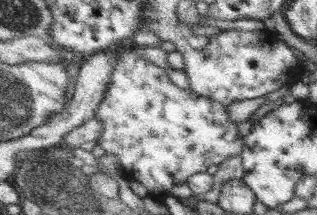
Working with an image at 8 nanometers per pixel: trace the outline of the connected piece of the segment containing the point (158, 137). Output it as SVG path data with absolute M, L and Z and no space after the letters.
M130 48L121 50L105 101L99 104L95 116L101 120L103 126L103 133L97 144L106 154L119 157L126 180L141 183L154 199L171 195L173 186L187 184L189 178L207 172L209 166L221 164L232 156L243 153L244 138L239 136L239 130L235 121L231 120L227 105L177 86L166 69L148 62Z

